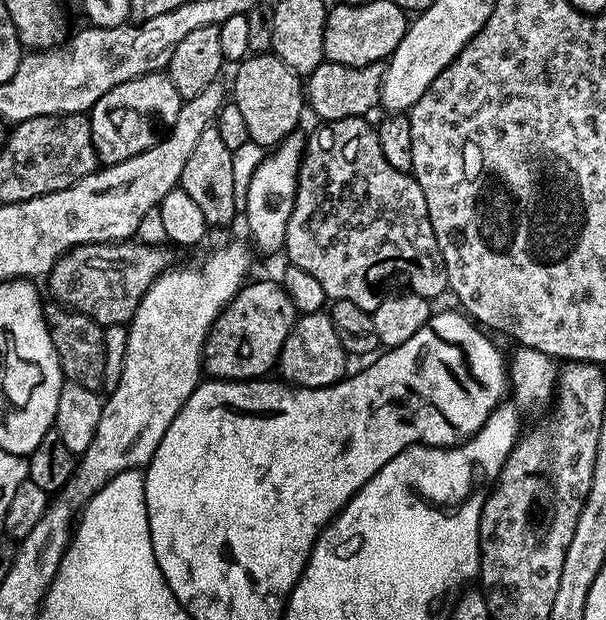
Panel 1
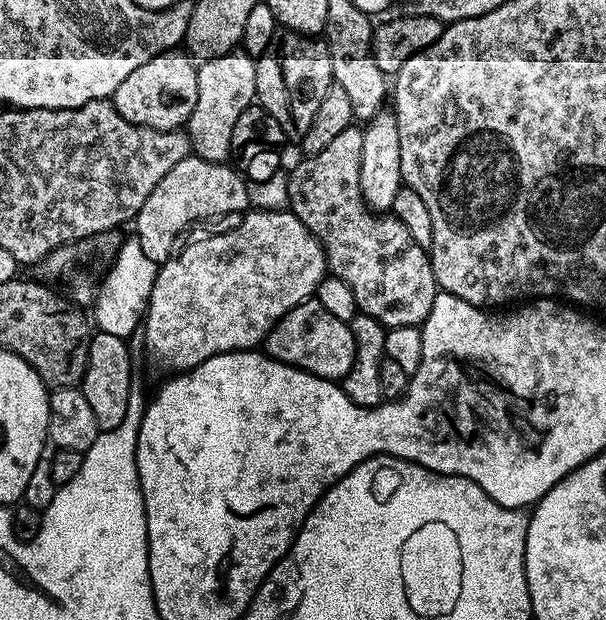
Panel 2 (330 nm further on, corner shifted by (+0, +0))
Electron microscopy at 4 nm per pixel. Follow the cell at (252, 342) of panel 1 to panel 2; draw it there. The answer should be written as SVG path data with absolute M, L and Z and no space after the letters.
M315 298L294 306L268 332L262 341L263 351L272 360L289 364L320 376L323 380L343 381L344 375L354 366L354 334L349 321L334 318Z

